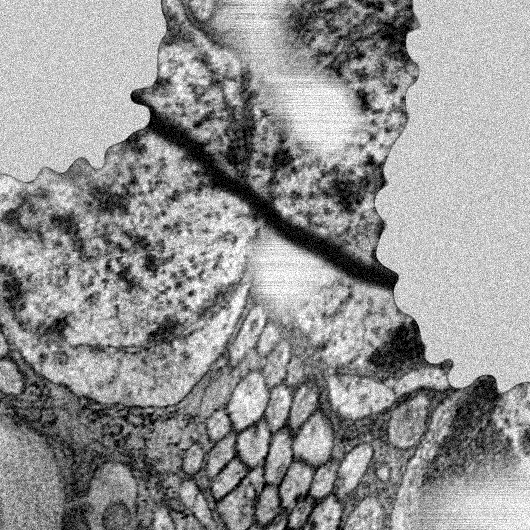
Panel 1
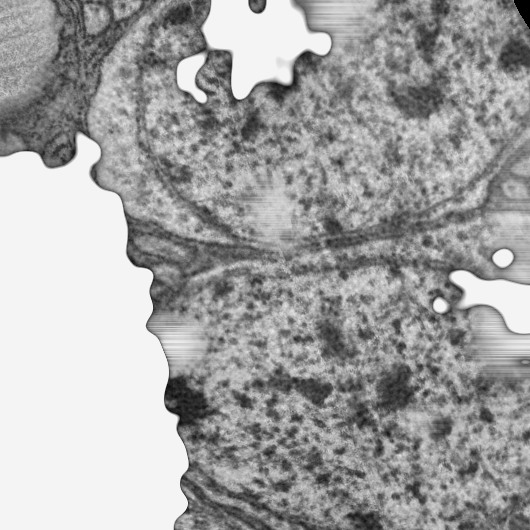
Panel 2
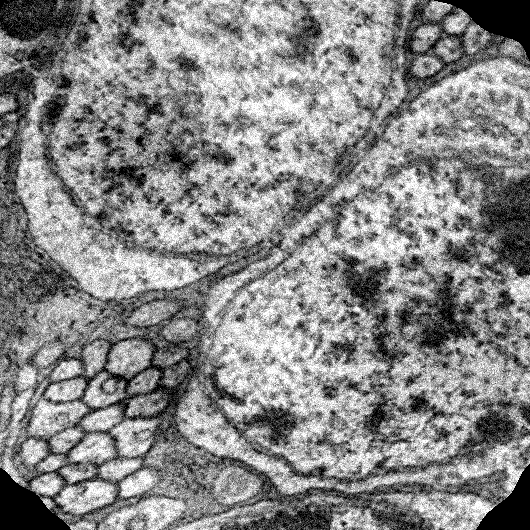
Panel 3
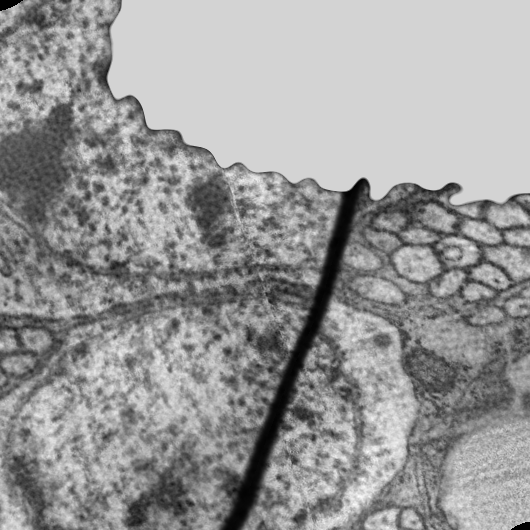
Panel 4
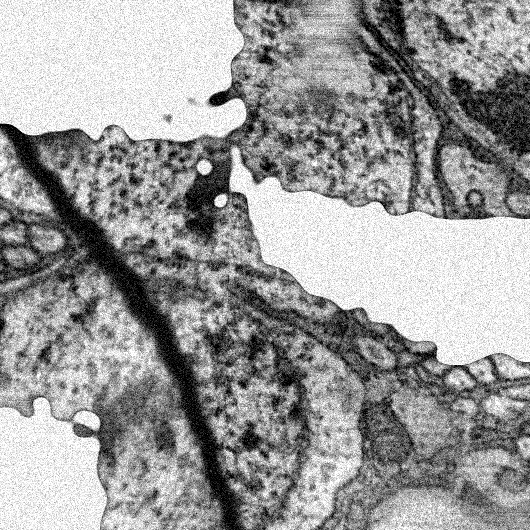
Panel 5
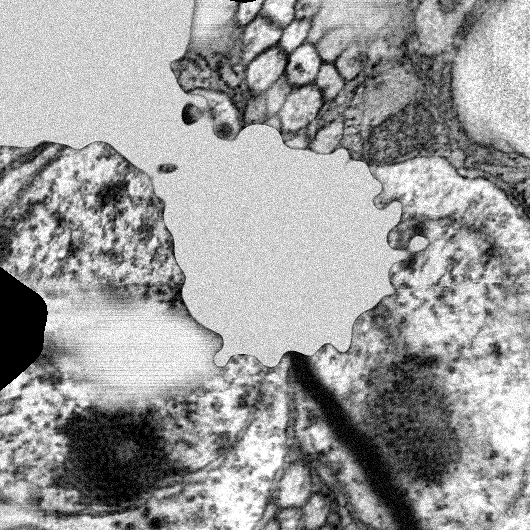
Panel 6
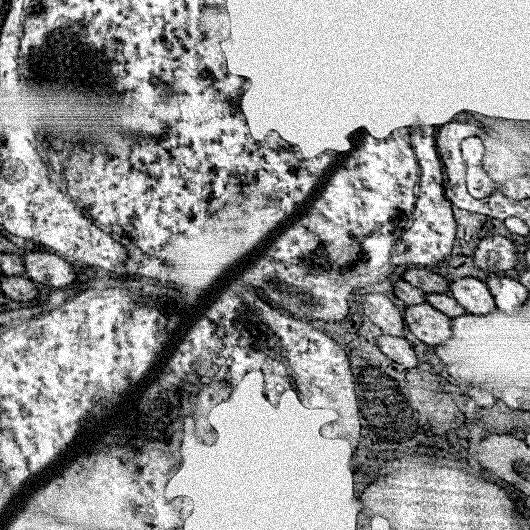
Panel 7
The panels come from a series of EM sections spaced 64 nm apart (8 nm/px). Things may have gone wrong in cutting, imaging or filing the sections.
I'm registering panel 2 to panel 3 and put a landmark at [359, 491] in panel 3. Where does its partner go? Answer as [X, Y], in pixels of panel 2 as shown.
[217, 505]

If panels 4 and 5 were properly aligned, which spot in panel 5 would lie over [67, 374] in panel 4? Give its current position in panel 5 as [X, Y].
[61, 278]

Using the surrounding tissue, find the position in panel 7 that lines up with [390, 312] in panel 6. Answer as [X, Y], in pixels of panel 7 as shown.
[211, 395]

